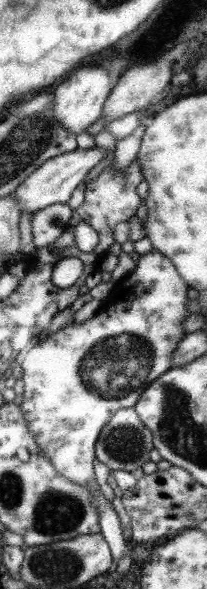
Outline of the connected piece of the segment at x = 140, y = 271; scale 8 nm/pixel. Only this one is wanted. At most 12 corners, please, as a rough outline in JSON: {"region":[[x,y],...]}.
{"region":[[142,253],[91,319],[27,351],[18,406],[55,471],[90,491],[119,407],[172,367],[188,285]]}

